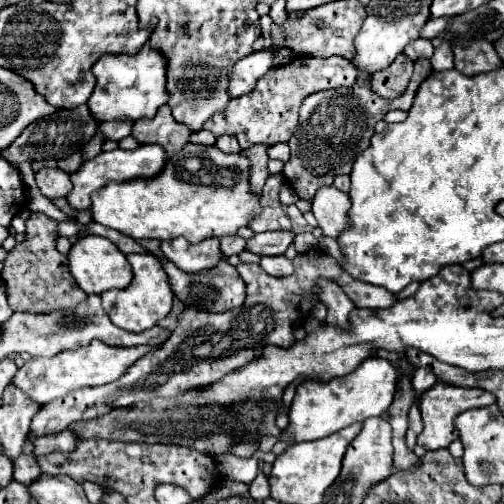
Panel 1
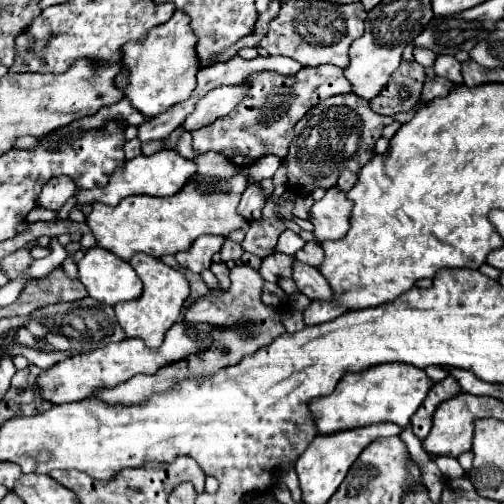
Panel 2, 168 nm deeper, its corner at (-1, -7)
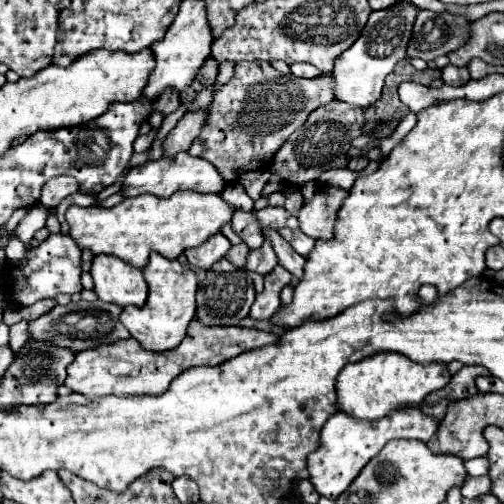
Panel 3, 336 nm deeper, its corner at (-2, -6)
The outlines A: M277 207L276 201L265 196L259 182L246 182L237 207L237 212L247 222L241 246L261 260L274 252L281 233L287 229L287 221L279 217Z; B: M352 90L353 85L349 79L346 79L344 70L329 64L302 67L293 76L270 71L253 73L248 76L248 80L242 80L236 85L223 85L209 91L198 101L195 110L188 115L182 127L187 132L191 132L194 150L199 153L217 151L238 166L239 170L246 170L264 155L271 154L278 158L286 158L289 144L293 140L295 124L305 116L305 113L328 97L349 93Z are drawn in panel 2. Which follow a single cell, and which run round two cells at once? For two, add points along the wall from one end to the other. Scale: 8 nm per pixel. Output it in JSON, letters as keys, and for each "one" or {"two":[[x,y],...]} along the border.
{"A":{"two":[[267,197],[261,216],[247,223]]},"B":{"two":[[247,80],[246,82],[249,85],[248,92],[233,110],[191,132]]}}

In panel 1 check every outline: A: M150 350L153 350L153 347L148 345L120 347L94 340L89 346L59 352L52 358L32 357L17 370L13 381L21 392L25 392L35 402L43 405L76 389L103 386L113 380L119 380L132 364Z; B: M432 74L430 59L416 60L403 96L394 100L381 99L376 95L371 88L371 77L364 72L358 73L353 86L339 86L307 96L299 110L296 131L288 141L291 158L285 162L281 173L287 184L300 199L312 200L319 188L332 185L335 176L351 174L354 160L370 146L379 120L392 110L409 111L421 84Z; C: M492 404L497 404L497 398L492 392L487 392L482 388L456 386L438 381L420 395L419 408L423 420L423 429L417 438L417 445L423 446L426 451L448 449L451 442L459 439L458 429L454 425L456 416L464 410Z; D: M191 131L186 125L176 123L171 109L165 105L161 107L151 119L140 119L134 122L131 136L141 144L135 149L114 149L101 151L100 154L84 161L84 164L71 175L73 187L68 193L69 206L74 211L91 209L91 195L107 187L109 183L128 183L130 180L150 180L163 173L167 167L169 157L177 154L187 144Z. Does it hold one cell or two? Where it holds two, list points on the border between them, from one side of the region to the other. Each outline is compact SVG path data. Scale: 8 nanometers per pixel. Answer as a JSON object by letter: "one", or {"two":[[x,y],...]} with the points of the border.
{"A":"one","B":"one","C":"one","D":{"two":[[141,145],[159,144],[165,149],[168,157]]}}

